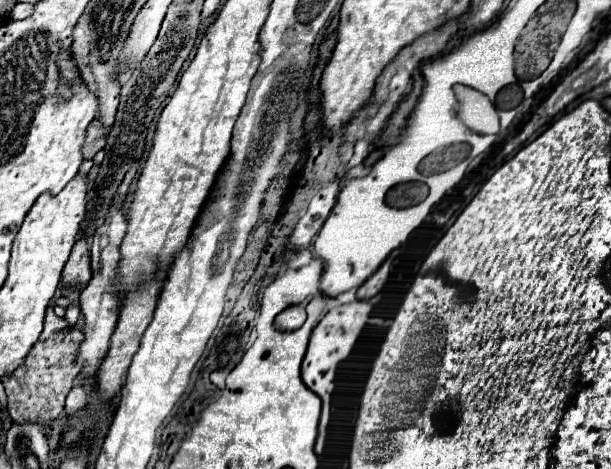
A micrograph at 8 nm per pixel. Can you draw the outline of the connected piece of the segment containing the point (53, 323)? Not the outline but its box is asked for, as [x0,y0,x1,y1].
[39,306,71,340]

